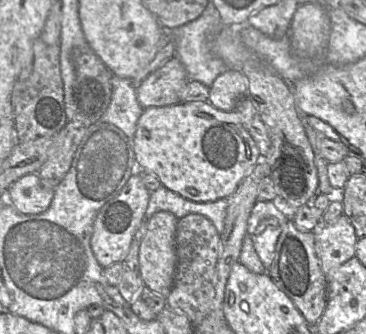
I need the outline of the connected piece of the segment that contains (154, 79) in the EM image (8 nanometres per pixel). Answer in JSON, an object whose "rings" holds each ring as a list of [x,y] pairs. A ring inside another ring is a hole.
{"rings":[[[173,56],[137,84],[137,99],[143,108],[180,102],[189,79],[184,65]]]}

